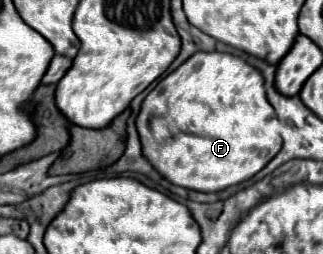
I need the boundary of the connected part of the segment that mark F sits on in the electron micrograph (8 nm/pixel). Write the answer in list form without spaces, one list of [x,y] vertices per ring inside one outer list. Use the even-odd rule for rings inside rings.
[[[197,52],[167,74],[143,100],[137,116],[137,132],[141,136],[143,154],[157,172],[177,186],[199,192],[221,192],[253,178],[281,150],[279,120],[267,100],[261,72],[241,58],[221,52]]]

